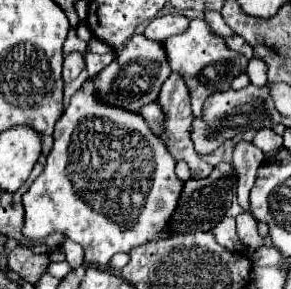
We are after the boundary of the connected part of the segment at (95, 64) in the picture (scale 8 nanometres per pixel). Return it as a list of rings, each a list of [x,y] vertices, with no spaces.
[[[111,52],[109,54],[85,54],[85,66],[89,76],[97,76],[101,70],[105,70],[111,64]]]

